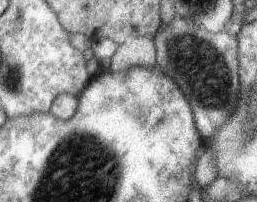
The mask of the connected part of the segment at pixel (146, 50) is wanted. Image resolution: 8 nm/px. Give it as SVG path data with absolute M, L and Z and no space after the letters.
M137 37L130 43L118 46L116 53L111 57L109 70L112 72L134 66L154 67L157 65L157 49L151 37Z

